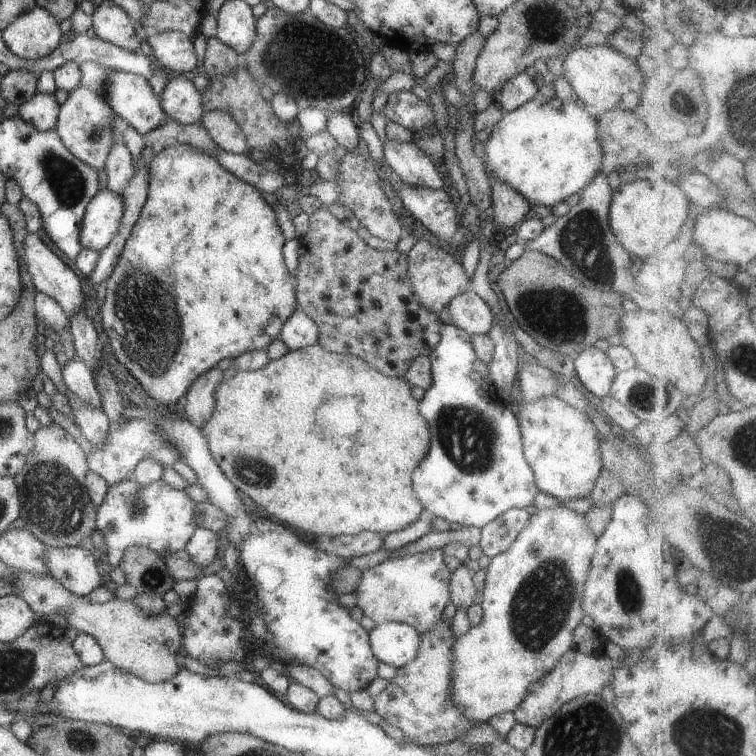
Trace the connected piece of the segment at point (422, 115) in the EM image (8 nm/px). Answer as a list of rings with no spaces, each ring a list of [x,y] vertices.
[[[412,91],[389,94],[383,114],[388,121],[397,122],[410,129],[413,133],[432,125],[436,119],[433,108],[416,97]]]

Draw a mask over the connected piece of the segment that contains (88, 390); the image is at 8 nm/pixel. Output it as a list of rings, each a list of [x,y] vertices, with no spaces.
[[[74,356],[69,358],[61,372],[70,392],[89,405],[100,408],[101,394],[96,386],[95,374],[83,360]]]

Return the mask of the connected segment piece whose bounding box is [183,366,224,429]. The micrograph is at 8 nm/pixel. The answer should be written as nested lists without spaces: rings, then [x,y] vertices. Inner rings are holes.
[[[217,366],[201,374],[188,389],[184,398],[184,418],[202,429],[212,416],[216,404],[217,386],[224,375]]]

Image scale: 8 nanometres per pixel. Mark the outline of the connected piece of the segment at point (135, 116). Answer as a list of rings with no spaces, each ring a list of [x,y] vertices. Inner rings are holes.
[[[113,70],[105,80],[103,89],[103,98],[111,106],[114,114],[119,116],[121,123],[124,126],[132,126],[142,135],[164,125],[164,122],[169,122],[169,118],[162,108],[159,95],[154,94],[148,81],[146,77],[134,73]]]

